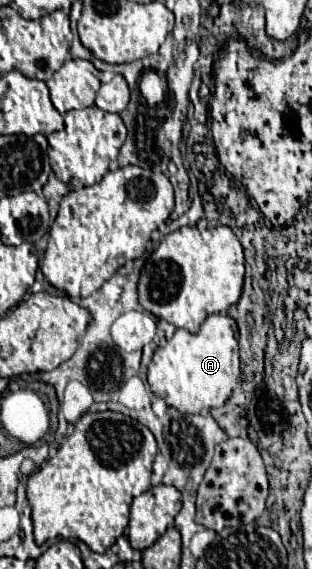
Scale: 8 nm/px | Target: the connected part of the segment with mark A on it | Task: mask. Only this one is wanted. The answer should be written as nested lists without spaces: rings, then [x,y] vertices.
[[[210,314],[202,322],[202,326],[200,326],[200,330],[196,334],[192,334],[192,332],[188,332],[184,328],[178,328],[174,332],[174,336],[164,346],[156,348],[154,358],[152,358],[150,366],[148,366],[148,384],[150,384],[152,392],[156,396],[164,398],[168,406],[176,408],[182,414],[198,414],[202,410],[222,406],[230,398],[239,376],[239,339],[236,320],[226,316],[226,314]]]

